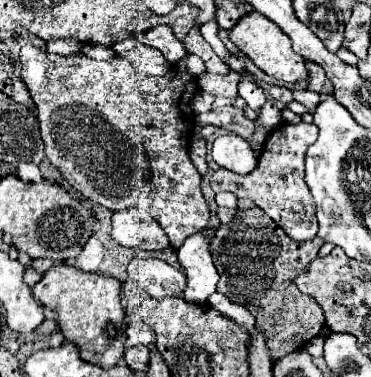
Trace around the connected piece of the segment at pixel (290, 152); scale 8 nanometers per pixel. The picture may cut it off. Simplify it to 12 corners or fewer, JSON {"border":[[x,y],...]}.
{"border":[[278,126],[252,176],[214,192],[250,198],[292,240],[318,232],[304,158],[318,128]]}

